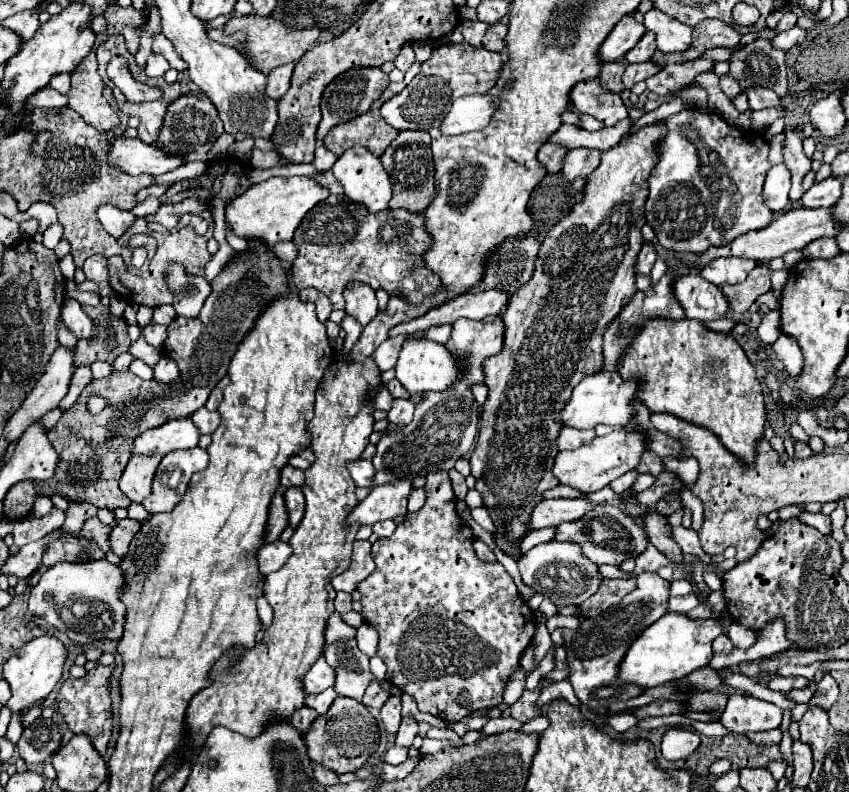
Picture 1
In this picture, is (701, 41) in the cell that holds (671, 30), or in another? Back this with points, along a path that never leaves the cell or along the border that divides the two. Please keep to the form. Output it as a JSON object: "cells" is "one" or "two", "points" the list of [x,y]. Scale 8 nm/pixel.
{"cells":"two","points":[[656,50],[660,50],[660,53],[683,53],[687,50],[690,50],[692,48],[693,27]]}

